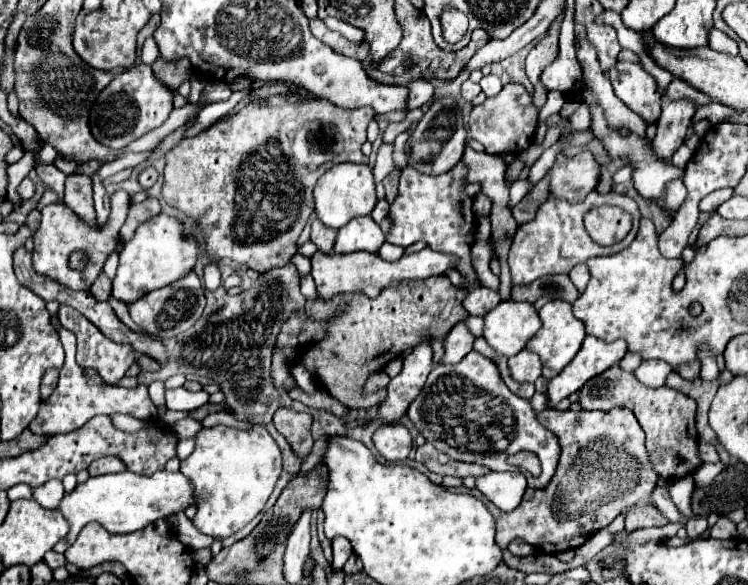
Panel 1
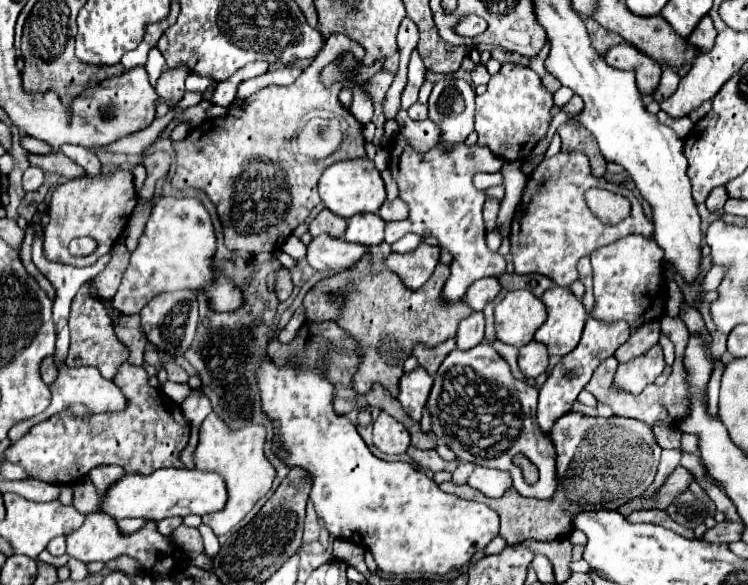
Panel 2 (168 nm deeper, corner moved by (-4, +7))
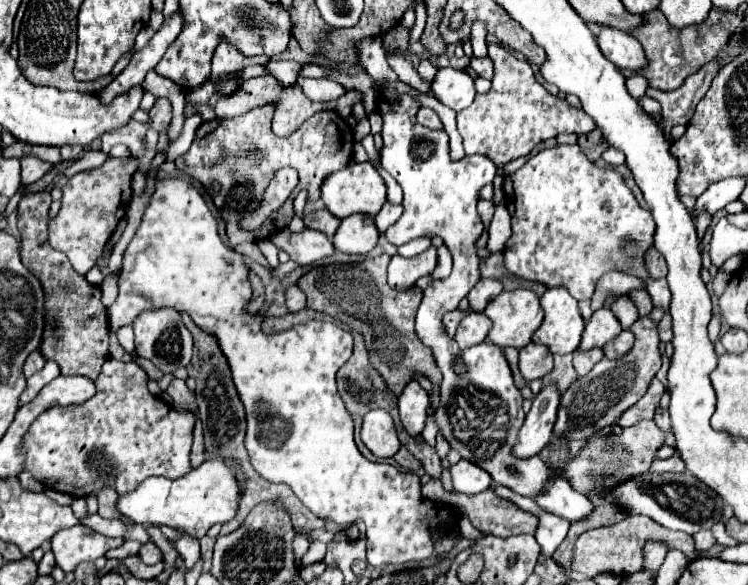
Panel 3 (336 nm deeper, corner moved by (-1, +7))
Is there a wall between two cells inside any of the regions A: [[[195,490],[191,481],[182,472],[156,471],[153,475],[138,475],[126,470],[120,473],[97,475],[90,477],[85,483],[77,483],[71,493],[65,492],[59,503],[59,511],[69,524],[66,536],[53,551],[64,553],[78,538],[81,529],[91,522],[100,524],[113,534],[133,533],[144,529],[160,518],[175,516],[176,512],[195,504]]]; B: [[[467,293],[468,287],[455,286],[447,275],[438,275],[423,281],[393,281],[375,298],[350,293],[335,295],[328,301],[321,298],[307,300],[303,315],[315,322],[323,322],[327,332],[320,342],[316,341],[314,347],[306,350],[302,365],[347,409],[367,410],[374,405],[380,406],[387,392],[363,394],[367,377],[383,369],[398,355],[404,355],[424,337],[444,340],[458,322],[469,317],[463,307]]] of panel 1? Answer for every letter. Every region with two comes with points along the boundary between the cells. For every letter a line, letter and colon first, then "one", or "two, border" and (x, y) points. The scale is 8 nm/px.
A: one
B: one

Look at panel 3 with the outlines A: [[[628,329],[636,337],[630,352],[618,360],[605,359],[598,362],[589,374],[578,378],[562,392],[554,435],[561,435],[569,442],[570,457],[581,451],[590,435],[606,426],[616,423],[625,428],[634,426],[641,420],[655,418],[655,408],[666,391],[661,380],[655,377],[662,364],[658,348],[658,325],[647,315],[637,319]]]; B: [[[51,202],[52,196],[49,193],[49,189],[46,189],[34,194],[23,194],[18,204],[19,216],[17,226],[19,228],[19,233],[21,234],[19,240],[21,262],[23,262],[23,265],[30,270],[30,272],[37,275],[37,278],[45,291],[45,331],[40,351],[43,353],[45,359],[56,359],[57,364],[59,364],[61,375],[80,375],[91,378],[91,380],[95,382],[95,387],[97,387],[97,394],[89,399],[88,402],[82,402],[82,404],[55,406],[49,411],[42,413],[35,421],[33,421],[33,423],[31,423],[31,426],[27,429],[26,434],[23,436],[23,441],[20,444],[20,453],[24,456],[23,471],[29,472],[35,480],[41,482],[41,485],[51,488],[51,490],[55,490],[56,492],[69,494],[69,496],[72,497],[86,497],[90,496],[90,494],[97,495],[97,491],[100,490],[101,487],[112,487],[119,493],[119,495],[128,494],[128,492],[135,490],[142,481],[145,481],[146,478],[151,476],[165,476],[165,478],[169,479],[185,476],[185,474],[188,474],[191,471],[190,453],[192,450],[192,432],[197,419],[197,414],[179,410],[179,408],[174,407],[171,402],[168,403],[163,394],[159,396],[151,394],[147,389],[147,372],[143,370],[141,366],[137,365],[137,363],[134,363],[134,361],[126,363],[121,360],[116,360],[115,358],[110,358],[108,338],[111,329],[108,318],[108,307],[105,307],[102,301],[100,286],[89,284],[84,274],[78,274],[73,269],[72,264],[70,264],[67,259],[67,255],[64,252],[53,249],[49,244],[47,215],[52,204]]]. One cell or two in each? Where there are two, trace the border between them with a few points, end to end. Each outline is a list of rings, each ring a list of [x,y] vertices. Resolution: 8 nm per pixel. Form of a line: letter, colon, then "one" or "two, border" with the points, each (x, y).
A: two, border (654, 377), (650, 380), (646, 392), (616, 422)
B: two, border (109, 356), (103, 362), (95, 380)

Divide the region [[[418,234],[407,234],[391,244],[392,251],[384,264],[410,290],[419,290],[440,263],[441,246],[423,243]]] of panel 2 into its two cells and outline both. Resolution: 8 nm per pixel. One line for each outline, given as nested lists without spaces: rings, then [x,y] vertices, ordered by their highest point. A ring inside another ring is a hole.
[[[407,234],[397,242],[391,244],[392,251],[398,254],[407,254],[416,250],[420,244],[423,244],[423,237],[418,234]]]
[[[420,244],[416,250],[407,254],[391,252],[384,264],[401,279],[410,290],[419,290],[432,276],[436,265],[440,263],[441,246]]]

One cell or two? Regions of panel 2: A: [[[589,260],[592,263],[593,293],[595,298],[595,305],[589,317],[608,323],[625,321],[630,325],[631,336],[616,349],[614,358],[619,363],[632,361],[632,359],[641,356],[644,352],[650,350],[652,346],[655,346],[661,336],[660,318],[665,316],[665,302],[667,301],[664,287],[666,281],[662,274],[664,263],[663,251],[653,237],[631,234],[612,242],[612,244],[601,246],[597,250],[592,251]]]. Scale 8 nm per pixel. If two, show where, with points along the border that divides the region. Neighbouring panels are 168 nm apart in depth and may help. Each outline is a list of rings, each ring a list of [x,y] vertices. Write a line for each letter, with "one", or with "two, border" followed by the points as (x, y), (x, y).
A: two, border (659, 319), (646, 321), (631, 331)

